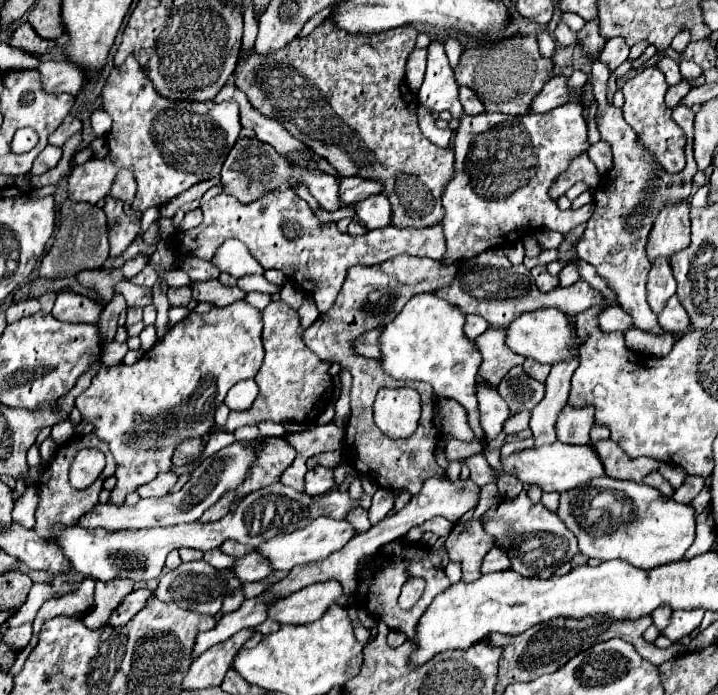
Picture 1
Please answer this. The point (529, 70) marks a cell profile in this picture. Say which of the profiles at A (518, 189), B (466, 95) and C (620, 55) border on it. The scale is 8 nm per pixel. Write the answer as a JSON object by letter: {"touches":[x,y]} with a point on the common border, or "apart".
{"A":{"touches":[506,113]},"B":{"touches":[476,95]},"C":"apart"}

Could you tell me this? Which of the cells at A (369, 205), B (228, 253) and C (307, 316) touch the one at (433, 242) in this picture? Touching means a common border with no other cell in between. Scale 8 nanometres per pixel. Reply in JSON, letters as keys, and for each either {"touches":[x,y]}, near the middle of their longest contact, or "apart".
{"A":{"touches":[379,228]},"B":{"touches":[244,245]},"C":{"touches":[313,300]}}

